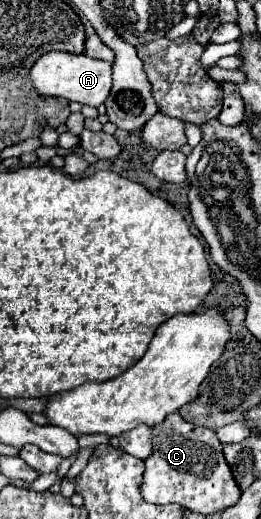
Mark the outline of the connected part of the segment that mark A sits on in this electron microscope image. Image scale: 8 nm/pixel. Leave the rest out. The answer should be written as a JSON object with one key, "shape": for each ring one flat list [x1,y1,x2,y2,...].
{"shape":[[49,52,43,54,31,68,31,84,43,96,57,96,65,100,75,100,79,104,101,106,111,90,111,62,87,58,87,54,67,54,67,52]]}

